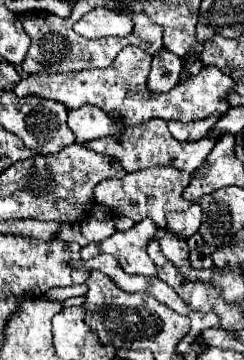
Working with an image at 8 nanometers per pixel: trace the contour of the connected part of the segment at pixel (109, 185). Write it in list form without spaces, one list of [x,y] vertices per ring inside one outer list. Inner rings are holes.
[[[153,167],[137,173],[127,173],[123,179],[105,179],[95,187],[95,201],[105,205],[111,212],[118,212],[132,219],[135,223],[150,217],[159,227],[165,229],[165,216],[169,211],[185,211],[191,203],[183,199],[183,189],[189,183],[191,175],[177,171],[173,167]],[[145,201],[153,201],[153,205],[145,205]]]

